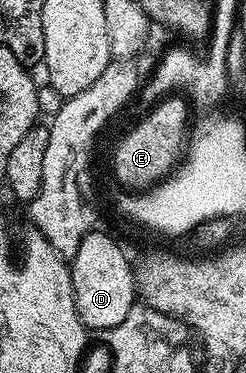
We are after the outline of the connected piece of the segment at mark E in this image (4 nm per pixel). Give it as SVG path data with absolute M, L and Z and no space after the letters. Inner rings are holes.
M179 96L174 101L159 107L151 117L147 117L135 131L121 141L117 141L115 151L115 167L119 173L117 183L131 191L145 191L166 178L172 172L173 166L180 160L183 151L178 149L177 143L185 143L187 117L189 115L188 102Z

